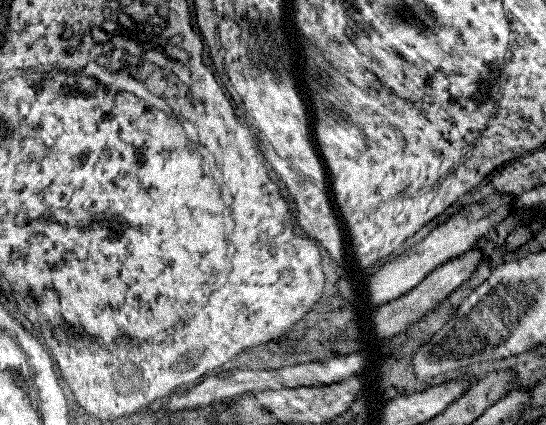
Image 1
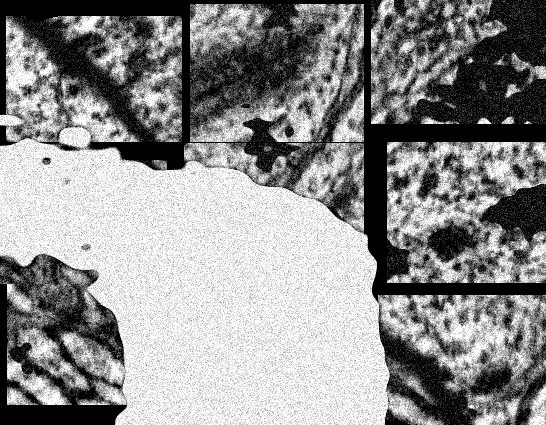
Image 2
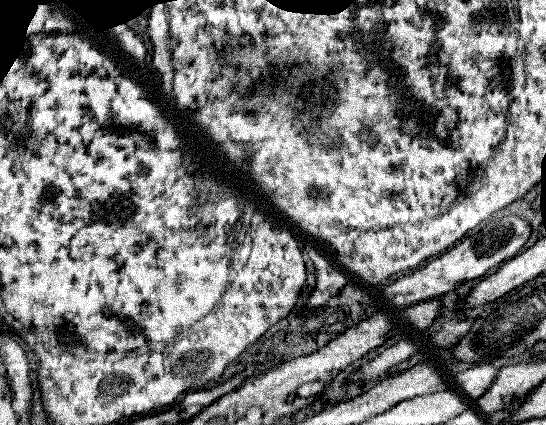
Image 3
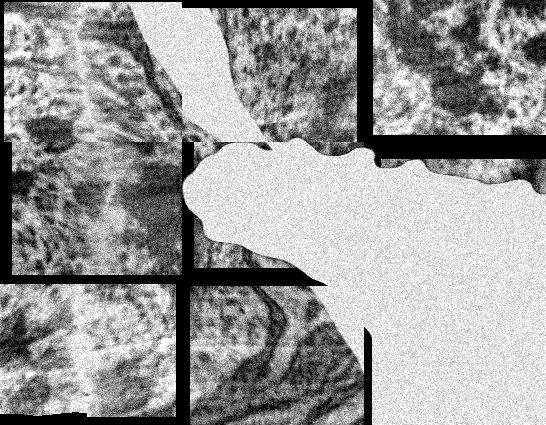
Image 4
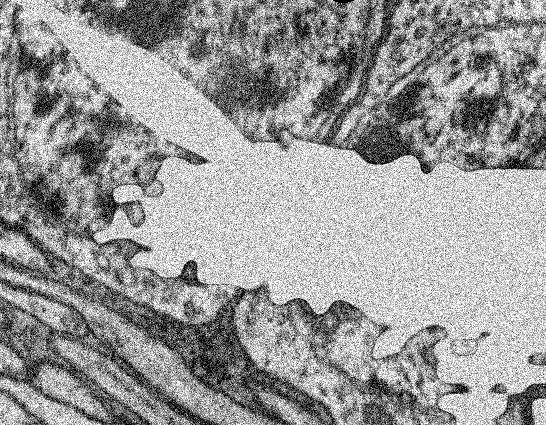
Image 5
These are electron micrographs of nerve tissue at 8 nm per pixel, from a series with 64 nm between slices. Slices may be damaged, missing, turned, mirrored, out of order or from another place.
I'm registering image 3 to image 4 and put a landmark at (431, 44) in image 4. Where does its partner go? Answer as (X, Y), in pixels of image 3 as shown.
(392, 63)

